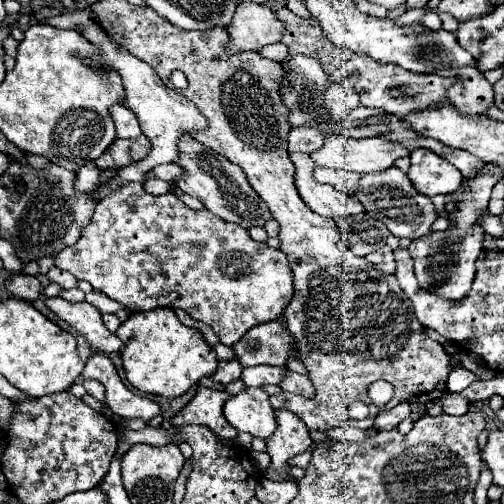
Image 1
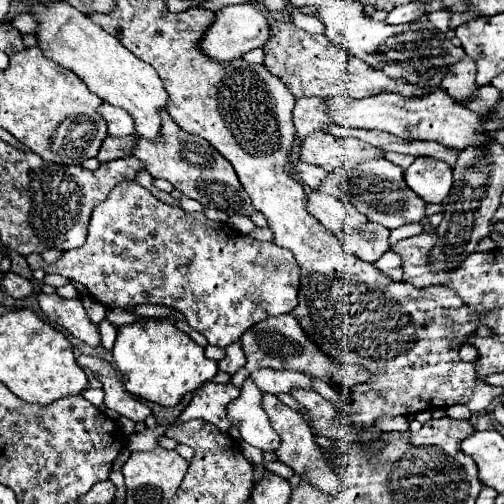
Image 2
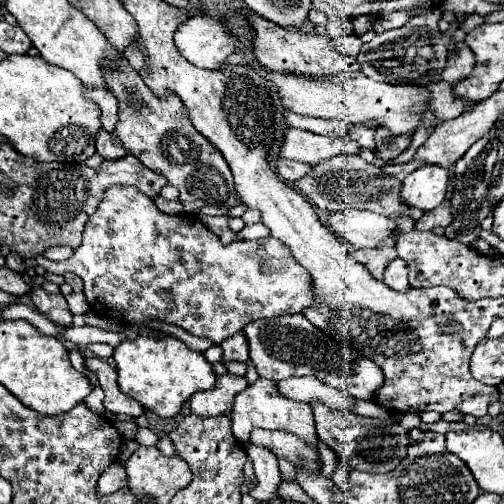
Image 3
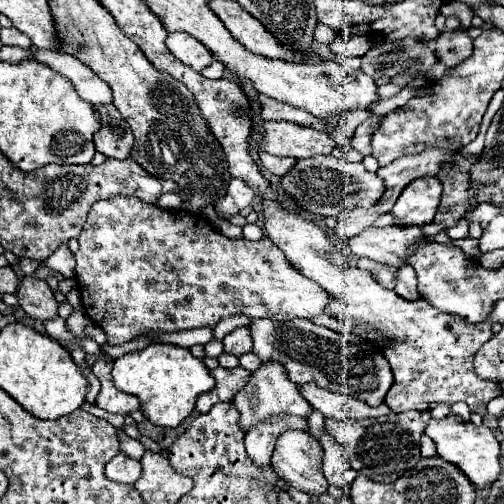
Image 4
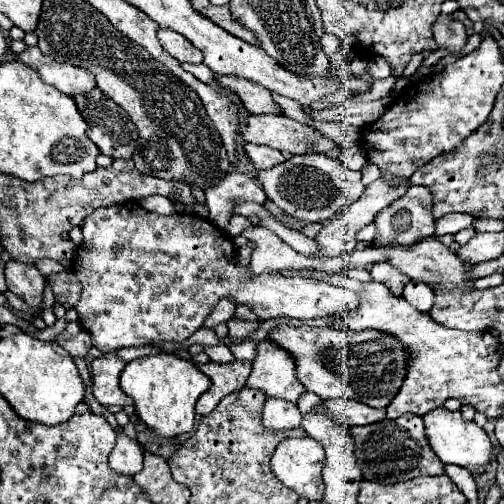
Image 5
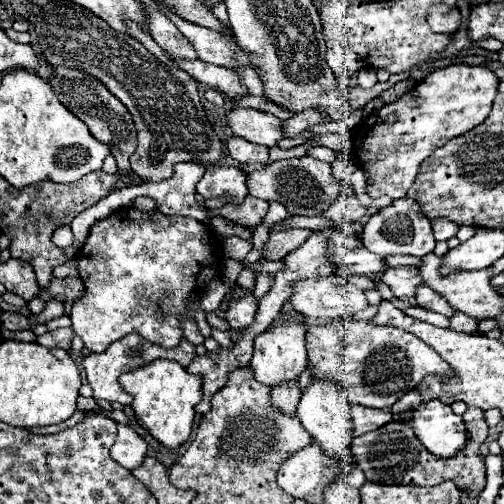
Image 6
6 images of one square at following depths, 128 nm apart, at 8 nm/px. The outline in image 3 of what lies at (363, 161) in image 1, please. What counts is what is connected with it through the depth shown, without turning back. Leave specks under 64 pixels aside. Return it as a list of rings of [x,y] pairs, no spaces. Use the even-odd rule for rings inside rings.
[[[288,128],[284,132],[284,140],[280,146],[280,158],[290,158],[306,164],[316,164],[320,160],[328,160],[342,152],[358,152],[356,142],[344,140],[344,138],[330,138],[312,134],[298,128]]]

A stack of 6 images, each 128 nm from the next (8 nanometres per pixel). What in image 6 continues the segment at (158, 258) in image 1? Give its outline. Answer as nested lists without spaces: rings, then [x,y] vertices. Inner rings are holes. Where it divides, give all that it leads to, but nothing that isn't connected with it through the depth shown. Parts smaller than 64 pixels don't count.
[[[136,208],[120,210],[90,230],[90,236],[78,252],[78,270],[86,288],[86,296],[72,306],[70,320],[74,332],[92,352],[104,352],[112,342],[130,332],[140,332],[146,340],[164,348],[174,348],[182,340],[178,322],[180,312],[188,312],[186,298],[190,292],[202,292],[212,278],[222,274],[222,250],[214,242],[214,256],[208,244],[208,230],[202,222],[188,216],[164,216],[160,212],[140,212]],[[334,272],[328,278],[296,282],[290,304],[294,304],[294,310],[304,316],[336,320],[350,318],[364,310],[368,300],[348,278]]]

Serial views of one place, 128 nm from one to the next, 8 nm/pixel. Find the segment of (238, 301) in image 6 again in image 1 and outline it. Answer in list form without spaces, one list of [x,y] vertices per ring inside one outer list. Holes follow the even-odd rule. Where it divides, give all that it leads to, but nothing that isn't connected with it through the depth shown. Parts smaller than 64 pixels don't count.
[[[238,358],[220,360],[218,362],[218,370],[212,374],[212,380],[220,382],[220,384],[228,384],[228,382],[238,380],[240,374],[242,374],[242,364],[240,364]]]

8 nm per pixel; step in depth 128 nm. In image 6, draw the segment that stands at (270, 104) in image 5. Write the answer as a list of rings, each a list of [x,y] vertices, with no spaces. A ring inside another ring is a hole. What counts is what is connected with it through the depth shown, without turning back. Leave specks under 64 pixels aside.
[[[174,58],[174,66],[190,74],[196,82],[202,82],[206,86],[224,92],[228,98],[240,98],[248,94],[248,90],[240,84],[238,74],[230,68],[204,64],[202,60],[182,60],[182,58]]]

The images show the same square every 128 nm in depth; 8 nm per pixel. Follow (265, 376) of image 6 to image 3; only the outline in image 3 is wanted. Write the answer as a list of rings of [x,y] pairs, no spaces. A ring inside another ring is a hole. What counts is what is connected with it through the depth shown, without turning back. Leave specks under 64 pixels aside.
[[[258,378],[244,392],[240,392],[236,396],[236,402],[234,402],[234,408],[232,408],[232,432],[240,443],[248,443],[254,428],[292,432],[292,434],[304,438],[312,446],[316,446],[316,442],[318,442],[312,406],[308,406],[306,402],[296,402],[296,400],[282,396],[276,388],[276,382],[266,380],[266,378]]]

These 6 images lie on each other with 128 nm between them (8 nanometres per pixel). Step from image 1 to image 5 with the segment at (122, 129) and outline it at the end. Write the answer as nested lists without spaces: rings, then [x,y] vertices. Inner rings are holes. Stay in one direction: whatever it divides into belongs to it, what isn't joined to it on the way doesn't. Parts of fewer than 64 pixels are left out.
[[[26,46],[26,50],[16,56],[16,60],[36,70],[46,84],[52,84],[64,94],[80,94],[96,86],[94,76],[90,76],[90,72],[84,72],[82,68],[76,68],[72,64],[60,64],[50,56],[44,56],[38,46]]]

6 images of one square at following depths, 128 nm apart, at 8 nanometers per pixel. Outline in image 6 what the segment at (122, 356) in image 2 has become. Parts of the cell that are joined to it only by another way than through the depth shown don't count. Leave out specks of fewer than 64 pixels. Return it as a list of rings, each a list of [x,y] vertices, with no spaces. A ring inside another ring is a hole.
[[[154,360],[152,364],[146,364],[144,368],[136,368],[128,374],[120,376],[120,386],[134,398],[132,400],[132,410],[138,420],[138,424],[154,436],[162,446],[166,448],[178,448],[184,444],[192,432],[192,422],[194,422],[194,406],[200,402],[200,376],[192,376],[182,368],[178,362],[172,360]]]

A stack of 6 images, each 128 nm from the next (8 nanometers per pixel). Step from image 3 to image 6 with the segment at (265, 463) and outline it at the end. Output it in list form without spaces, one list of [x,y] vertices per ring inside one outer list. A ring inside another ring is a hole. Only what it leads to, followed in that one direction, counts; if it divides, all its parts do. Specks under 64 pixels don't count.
[[[284,382],[272,388],[272,404],[276,404],[284,414],[296,414],[296,404],[300,402],[300,384]]]

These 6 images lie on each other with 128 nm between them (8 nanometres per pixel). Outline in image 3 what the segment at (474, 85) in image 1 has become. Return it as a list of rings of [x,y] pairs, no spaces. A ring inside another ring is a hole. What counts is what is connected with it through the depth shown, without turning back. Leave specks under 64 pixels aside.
[[[458,42],[448,50],[448,62],[442,72],[442,80],[446,80],[448,84],[456,84],[464,80],[472,72],[472,68],[474,68],[472,50],[464,42]]]

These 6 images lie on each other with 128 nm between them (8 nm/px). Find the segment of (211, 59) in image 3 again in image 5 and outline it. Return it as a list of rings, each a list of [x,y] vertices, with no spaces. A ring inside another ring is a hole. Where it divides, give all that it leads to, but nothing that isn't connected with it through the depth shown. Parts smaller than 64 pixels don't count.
[[[158,28],[158,40],[162,48],[174,56],[178,62],[192,62],[192,64],[202,64],[202,52],[194,48],[192,42],[188,42],[182,34],[172,32],[170,28]]]

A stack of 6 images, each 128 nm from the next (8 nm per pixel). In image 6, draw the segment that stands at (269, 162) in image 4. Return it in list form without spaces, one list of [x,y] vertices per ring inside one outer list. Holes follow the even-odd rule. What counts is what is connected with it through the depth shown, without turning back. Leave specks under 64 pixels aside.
[[[232,136],[226,142],[228,154],[238,162],[268,162],[268,148],[260,144],[252,144],[244,138]]]

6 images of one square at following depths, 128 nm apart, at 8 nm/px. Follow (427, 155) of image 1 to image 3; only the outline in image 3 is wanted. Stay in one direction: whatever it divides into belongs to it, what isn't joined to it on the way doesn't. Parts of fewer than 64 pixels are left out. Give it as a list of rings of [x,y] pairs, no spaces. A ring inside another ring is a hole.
[[[426,164],[424,168],[412,172],[412,176],[404,178],[400,200],[404,200],[406,206],[430,212],[444,200],[446,184],[448,172],[444,168],[436,168],[434,164]]]

